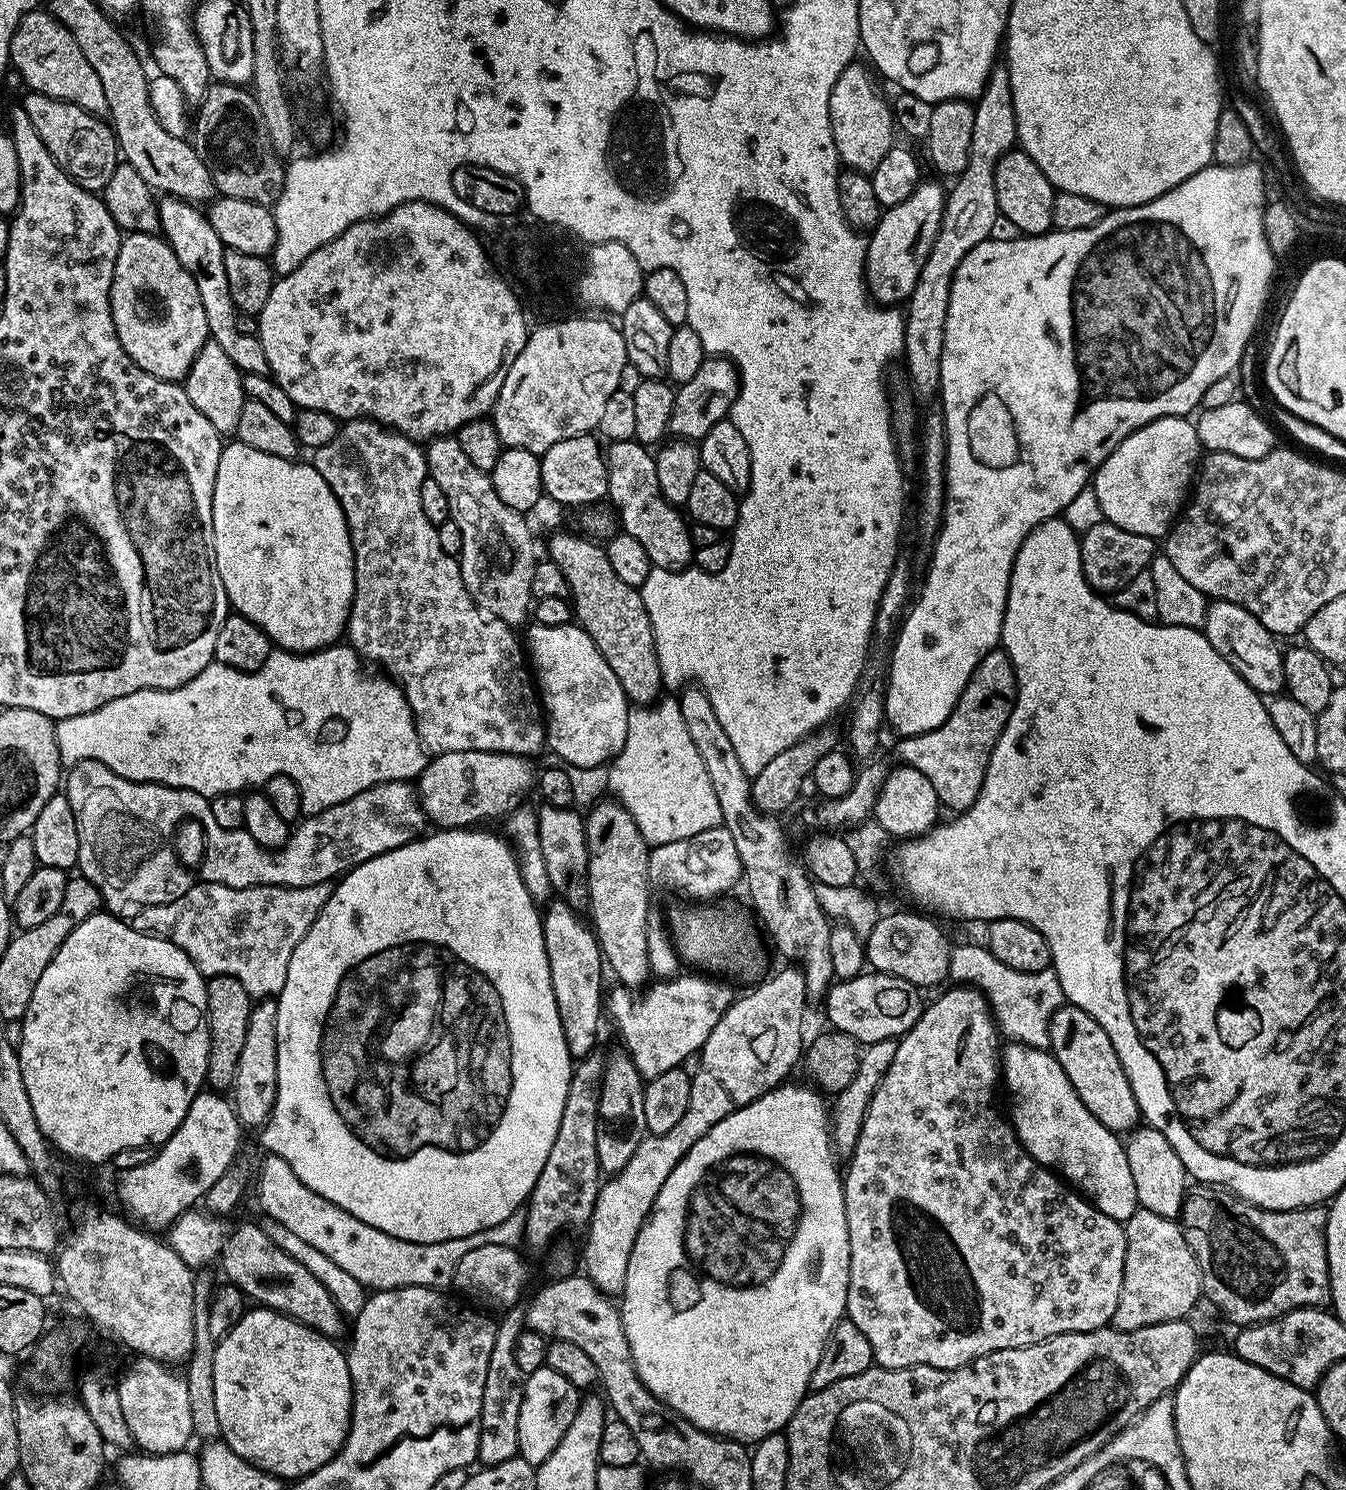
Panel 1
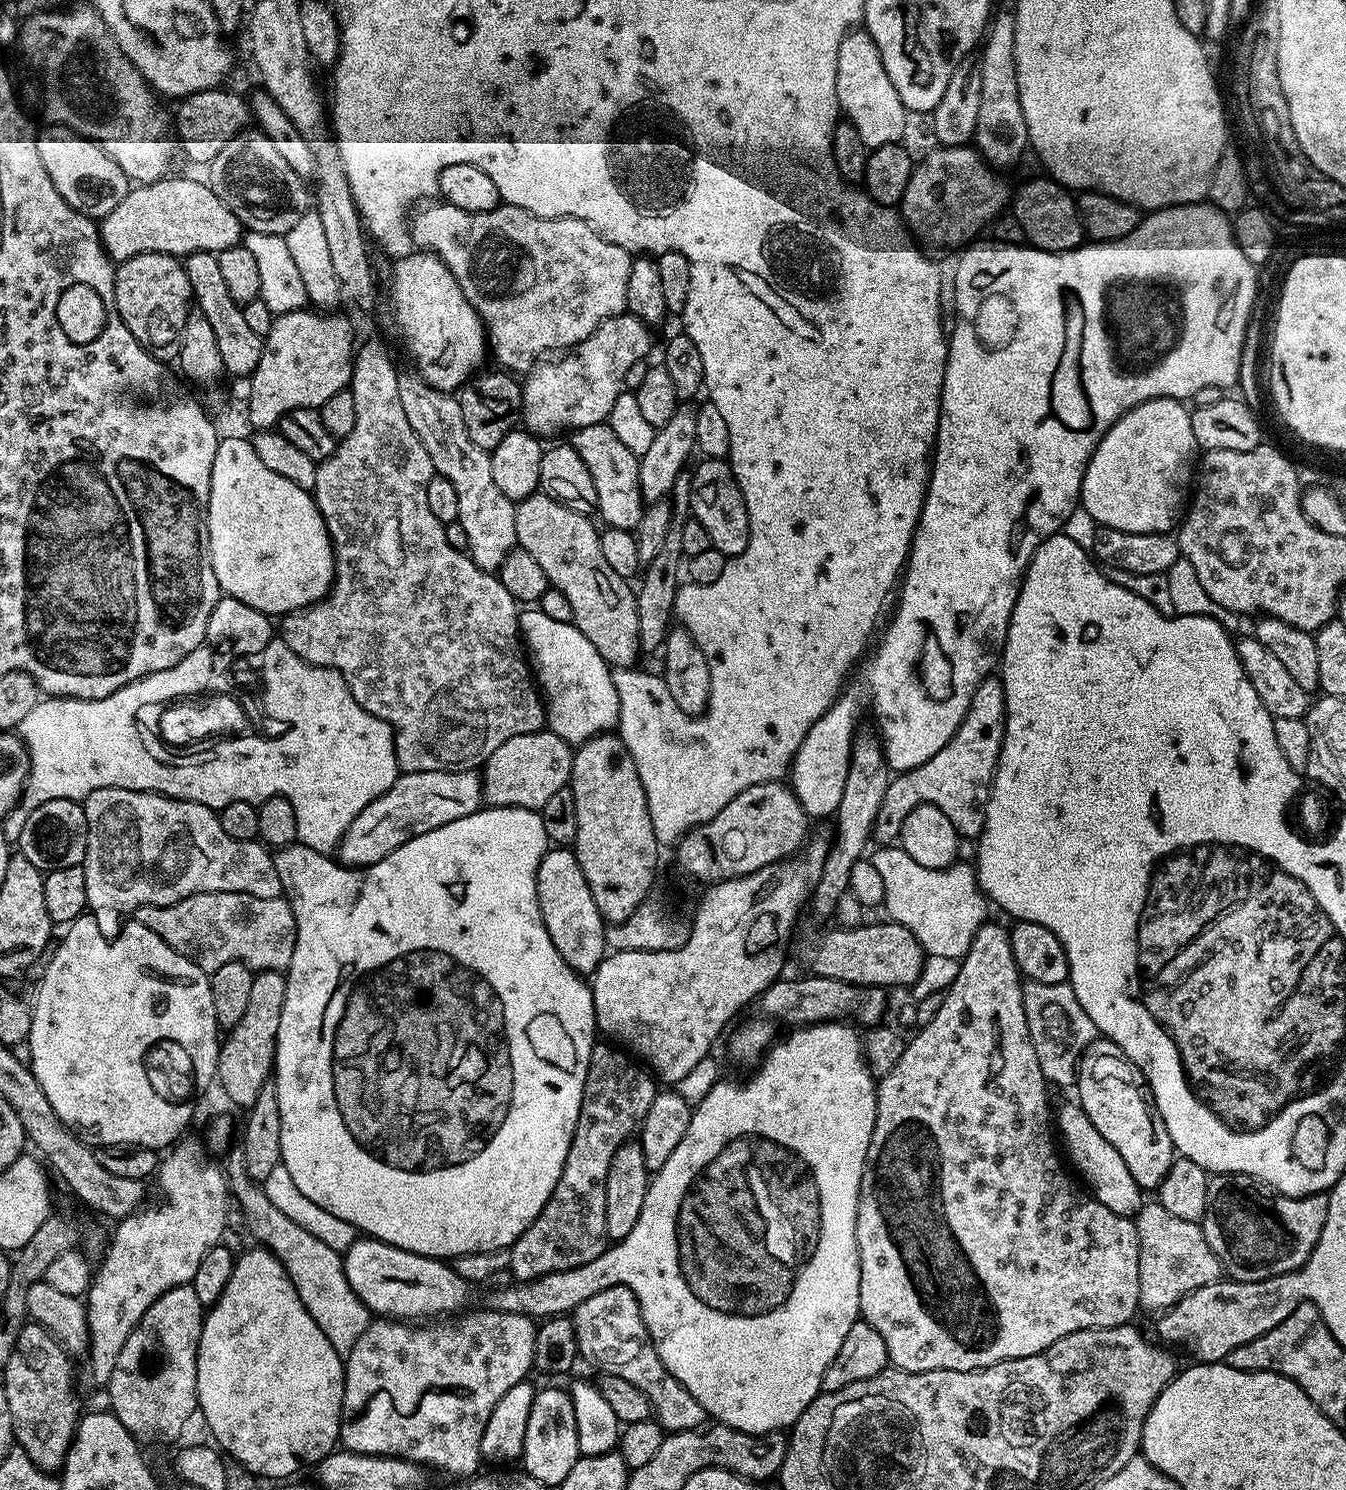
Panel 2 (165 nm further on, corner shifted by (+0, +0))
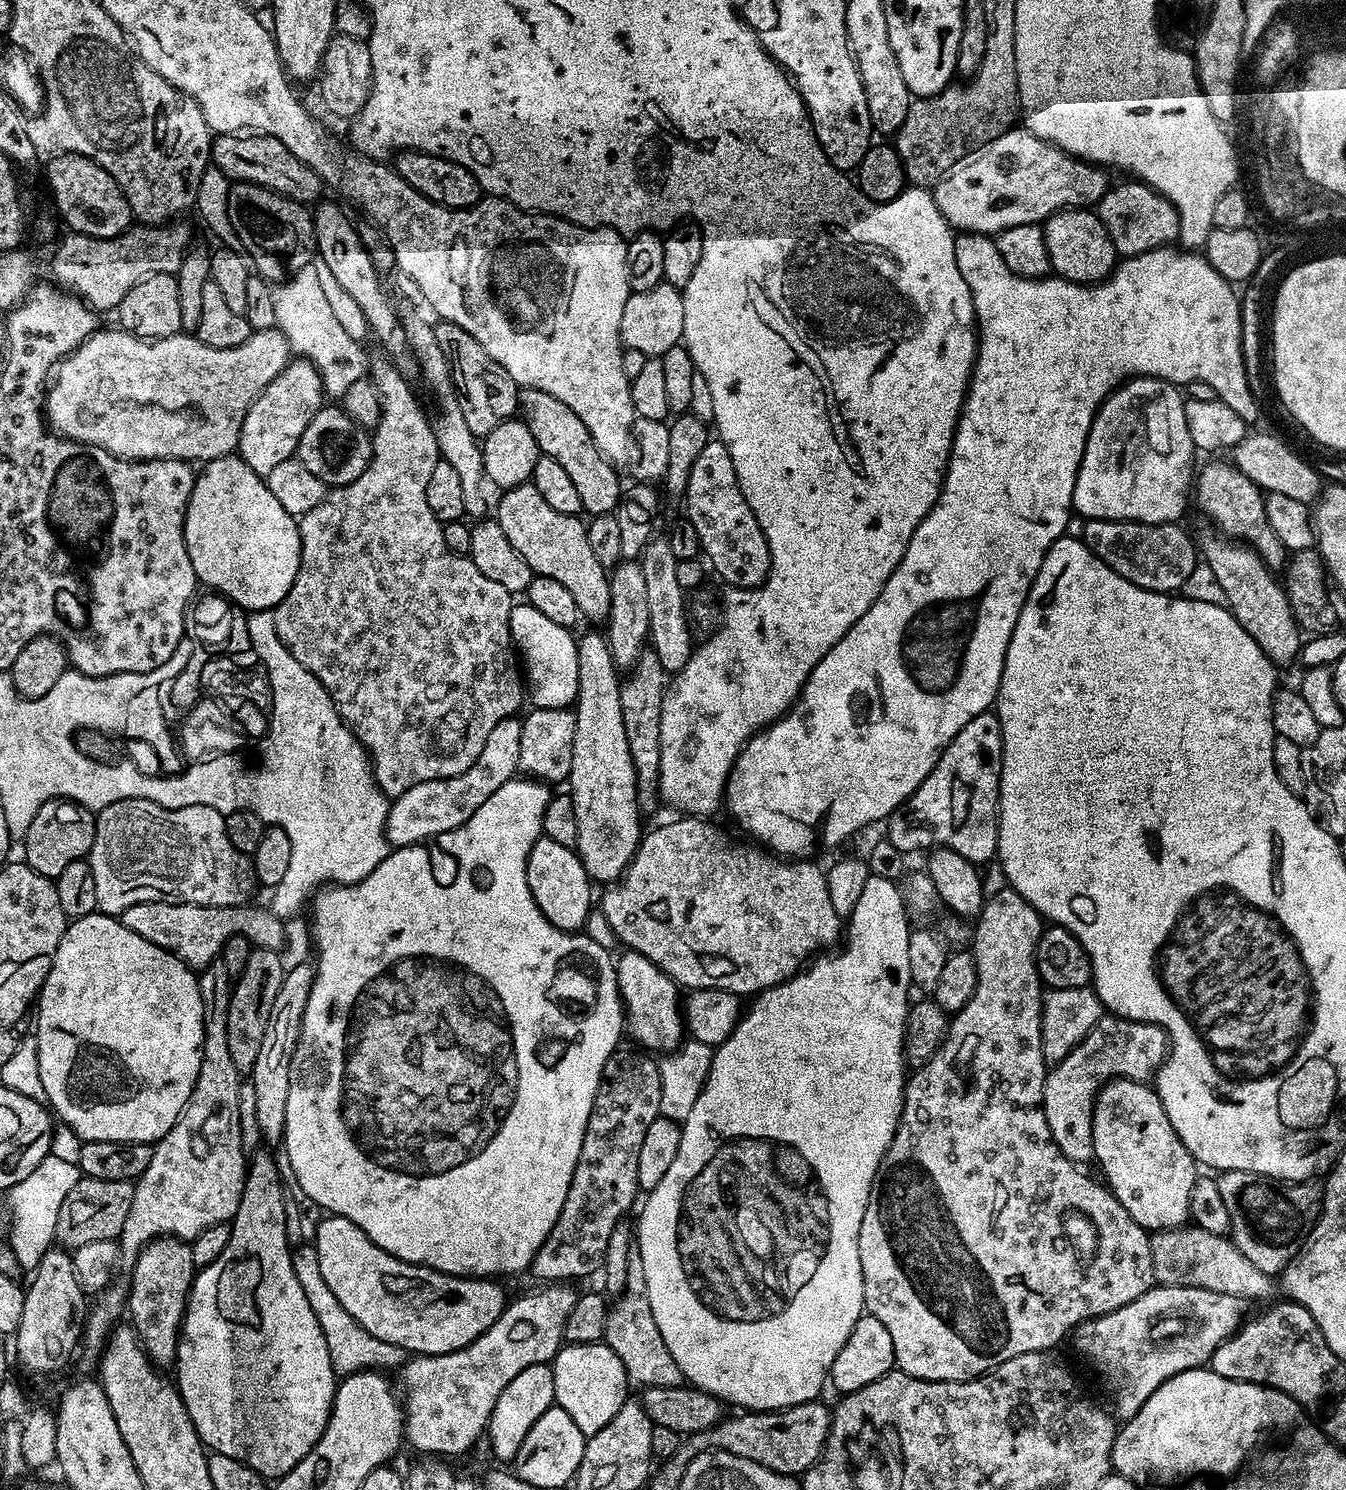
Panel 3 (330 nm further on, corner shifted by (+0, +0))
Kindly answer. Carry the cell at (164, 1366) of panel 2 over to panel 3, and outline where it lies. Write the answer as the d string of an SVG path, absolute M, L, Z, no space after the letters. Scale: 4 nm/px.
M160 1236L152 1240L140 1251L136 1263L131 1265L132 1285L126 1288L126 1312L130 1317L130 1323L136 1329L136 1335L140 1337L140 1346L144 1349L149 1360L157 1369L175 1365L176 1347L180 1341L180 1325L184 1322L184 1308L188 1305L188 1296L192 1293L192 1277L196 1275L197 1269L190 1258L191 1243L180 1240L176 1236Z

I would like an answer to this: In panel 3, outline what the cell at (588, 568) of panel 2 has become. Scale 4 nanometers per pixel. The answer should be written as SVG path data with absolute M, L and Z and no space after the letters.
M532 483L519 484L516 488L509 488L499 497L494 509L494 518L502 526L506 538L510 538L510 546L526 558L526 562L531 566L533 573L537 576L554 578L574 594L574 602L578 602L578 610L581 617L592 620L603 621L611 610L611 582L609 573L594 558L594 550L590 550L590 538L585 521L580 516L570 514L558 514L554 506L549 506L546 498L538 494L538 490Z

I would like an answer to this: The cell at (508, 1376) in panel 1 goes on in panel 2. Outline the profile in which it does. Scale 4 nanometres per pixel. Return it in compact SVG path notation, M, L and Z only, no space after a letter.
M597 1042L592 1045L582 1106L578 1110L578 1122L558 1186L554 1186L538 1218L534 1218L532 1225L511 1246L510 1272L517 1276L517 1281L532 1281L571 1268L579 1270L583 1263L599 1261L609 1247L606 1174L610 1174L610 1162L614 1162L616 1151L637 1135L646 1118L646 1110L650 1110L650 1102L656 1097L658 1080L627 1051L608 1044Z

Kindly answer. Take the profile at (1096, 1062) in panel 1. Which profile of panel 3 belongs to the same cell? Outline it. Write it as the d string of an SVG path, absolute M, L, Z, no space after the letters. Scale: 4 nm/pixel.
M1119 1078L1101 1087L1092 1107L1092 1154L1104 1171L1107 1187L1138 1226L1153 1233L1189 1223L1190 1190L1194 1190L1198 1164L1170 1126L1155 1087Z

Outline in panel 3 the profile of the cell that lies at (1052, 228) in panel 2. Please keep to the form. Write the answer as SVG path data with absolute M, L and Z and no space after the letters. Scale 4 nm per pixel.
M1064 208L1043 221L1042 227L1044 230L1048 263L1051 271L1059 279L1073 280L1075 284L1099 284L1116 267L1118 263L1116 247L1114 246L1114 242L1110 242L1110 234L1106 234L1106 226L1102 226L1102 222L1096 217L1095 211L1088 208Z

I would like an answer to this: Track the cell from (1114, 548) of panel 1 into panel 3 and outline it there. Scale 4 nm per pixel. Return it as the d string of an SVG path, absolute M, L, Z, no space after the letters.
M1085 519L1082 539L1089 550L1114 574L1122 574L1126 582L1151 592L1179 593L1182 582L1186 582L1190 570L1198 563L1198 548L1186 533L1175 524L1147 524L1133 520L1089 520Z

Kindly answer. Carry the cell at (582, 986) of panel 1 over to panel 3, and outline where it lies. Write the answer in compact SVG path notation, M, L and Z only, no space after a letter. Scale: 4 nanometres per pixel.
M541 835L530 850L530 858L526 862L526 878L530 894L534 902L538 902L538 910L542 910L542 914L555 928L573 934L583 929L587 916L594 909L594 884L573 849L558 842L550 842L550 838Z

